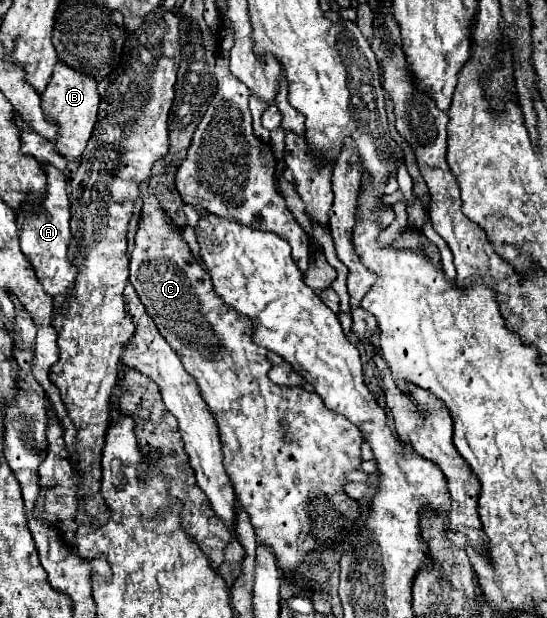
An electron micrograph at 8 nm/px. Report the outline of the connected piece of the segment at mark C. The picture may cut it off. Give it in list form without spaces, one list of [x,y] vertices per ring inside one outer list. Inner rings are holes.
[[[149,187],[141,189],[141,197],[143,213],[137,225],[135,249],[131,253],[129,281],[157,323],[159,333],[181,357],[187,373],[199,383],[201,395],[219,423],[221,441],[225,445],[225,471],[233,481],[239,505],[247,511],[251,525],[255,527],[257,543],[267,545],[275,553],[283,583],[293,595],[313,597],[315,591],[311,589],[311,581],[301,579],[297,573],[299,565],[303,565],[305,557],[313,551],[335,549],[343,543],[351,535],[355,521],[361,517],[361,503],[345,493],[345,485],[349,483],[347,473],[359,471],[363,463],[361,429],[341,413],[327,409],[319,395],[309,393],[303,387],[281,387],[271,383],[267,373],[273,365],[267,359],[267,349],[253,341],[253,321],[225,305],[213,293],[209,275],[193,257],[181,233],[173,229],[171,217]]]

